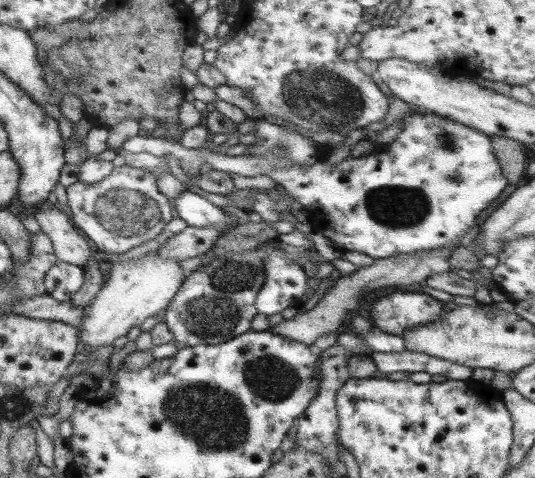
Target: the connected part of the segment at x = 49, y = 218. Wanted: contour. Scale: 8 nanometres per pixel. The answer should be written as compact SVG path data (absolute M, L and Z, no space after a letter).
M56 205L49 209L37 207L33 217L52 244L56 259L83 268L86 261L96 253L88 239L71 225L65 211L60 212Z

